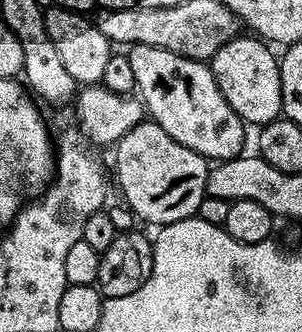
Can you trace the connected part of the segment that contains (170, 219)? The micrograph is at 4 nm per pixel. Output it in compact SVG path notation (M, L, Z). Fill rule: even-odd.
M144 122L133 126L133 130L129 130L119 139L119 143L114 145L113 152L115 152L115 172L113 168L113 176L119 179L119 188L123 191L122 199L125 201L128 208L135 213L140 221L148 220L154 226L162 226L165 224L172 224L173 222L181 222L182 220L190 220L196 215L195 212L202 206L203 200L207 196L207 170L209 161L206 156L197 154L193 150L189 150L189 146L181 146L181 142L173 142L173 138L169 138L169 134L165 134L165 130L161 130L161 126L157 126L154 122Z

